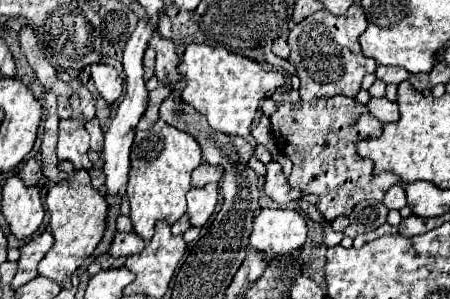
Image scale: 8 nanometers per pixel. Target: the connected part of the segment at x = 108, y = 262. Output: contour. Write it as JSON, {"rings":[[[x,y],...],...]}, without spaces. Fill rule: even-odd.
{"rings":[[[105,254],[105,256],[99,256],[99,258],[95,258],[95,262],[89,266],[87,274],[89,274],[89,276],[95,276],[95,274],[97,274],[97,272],[101,272],[101,270],[123,268],[123,266],[125,266],[125,258],[113,258],[113,256]]]}

